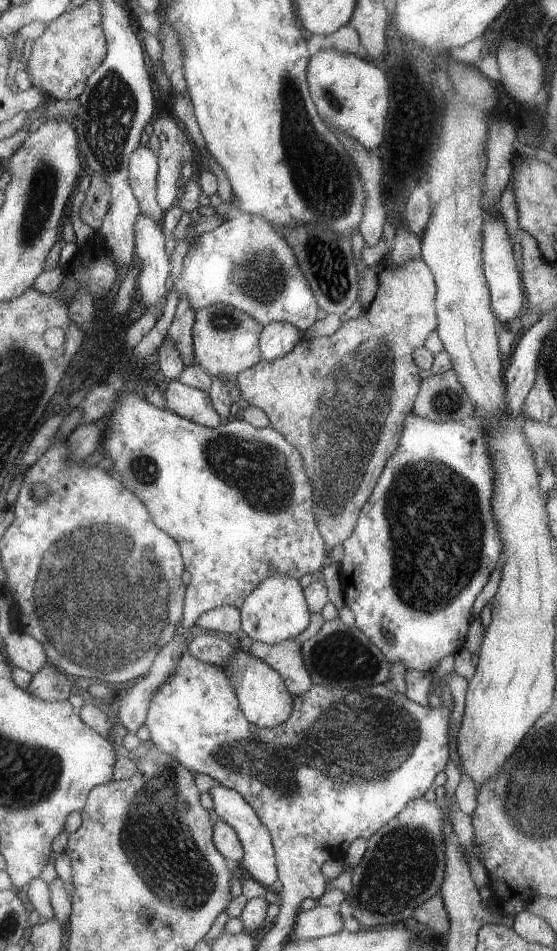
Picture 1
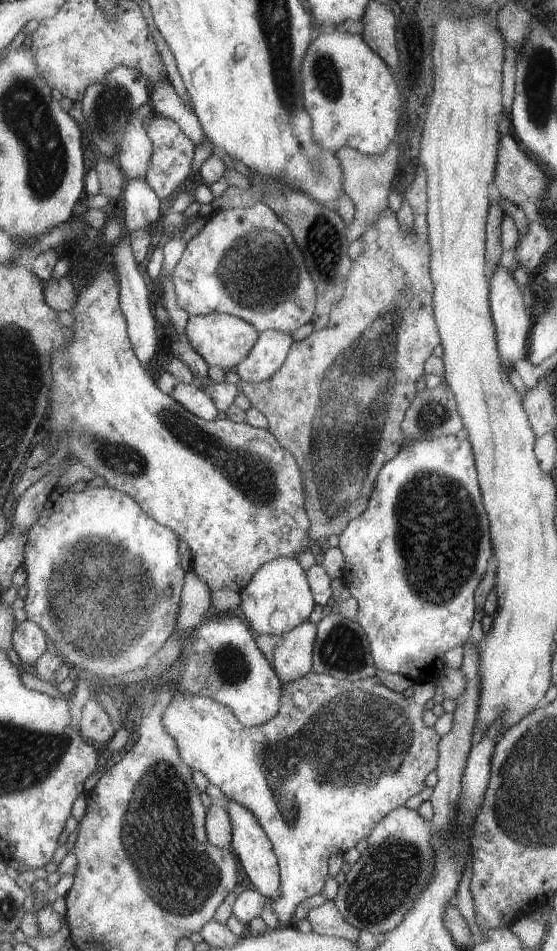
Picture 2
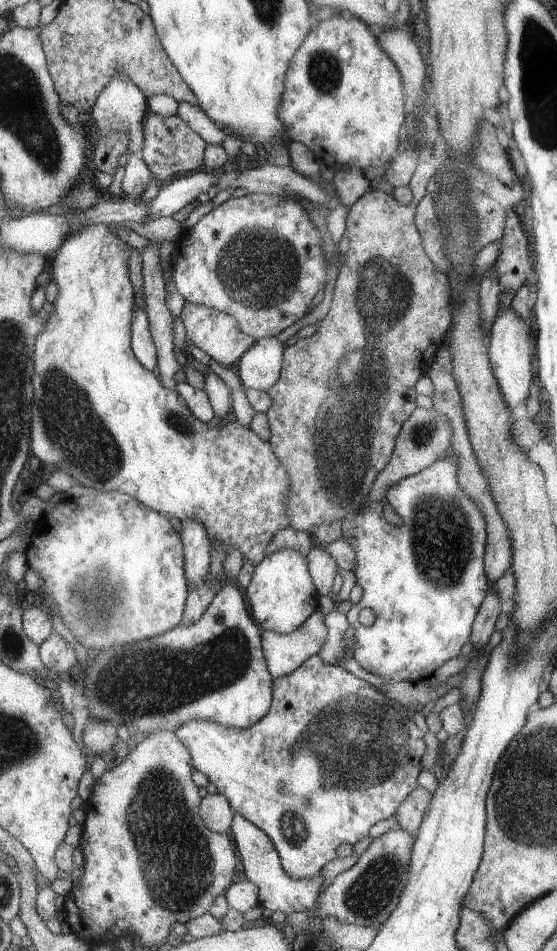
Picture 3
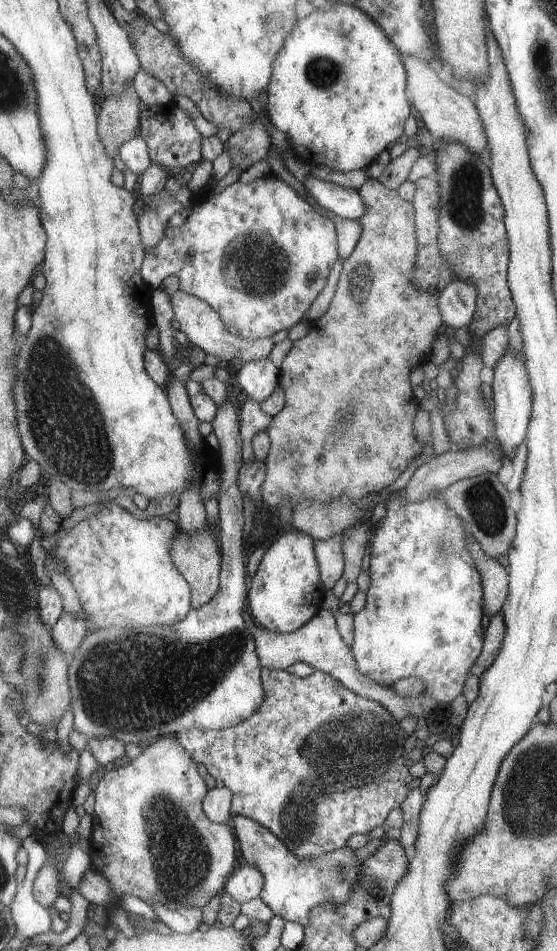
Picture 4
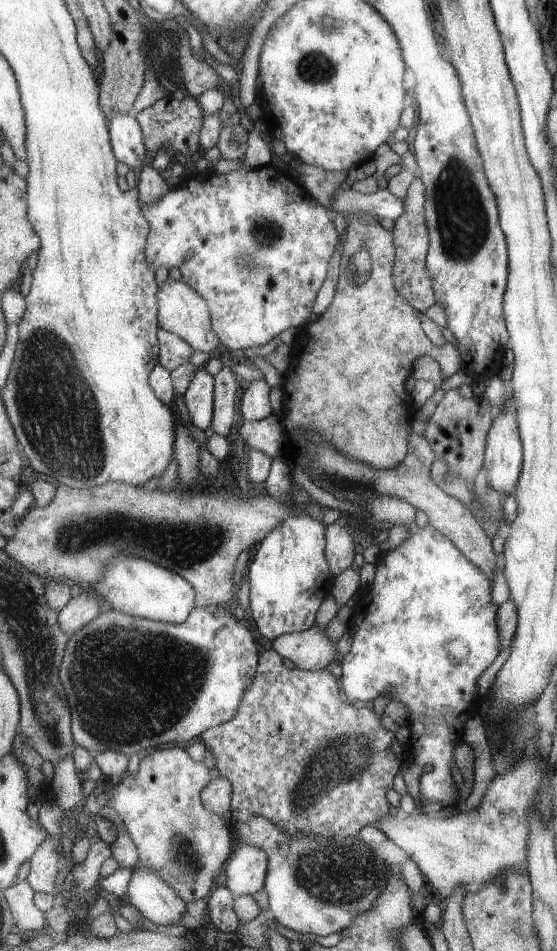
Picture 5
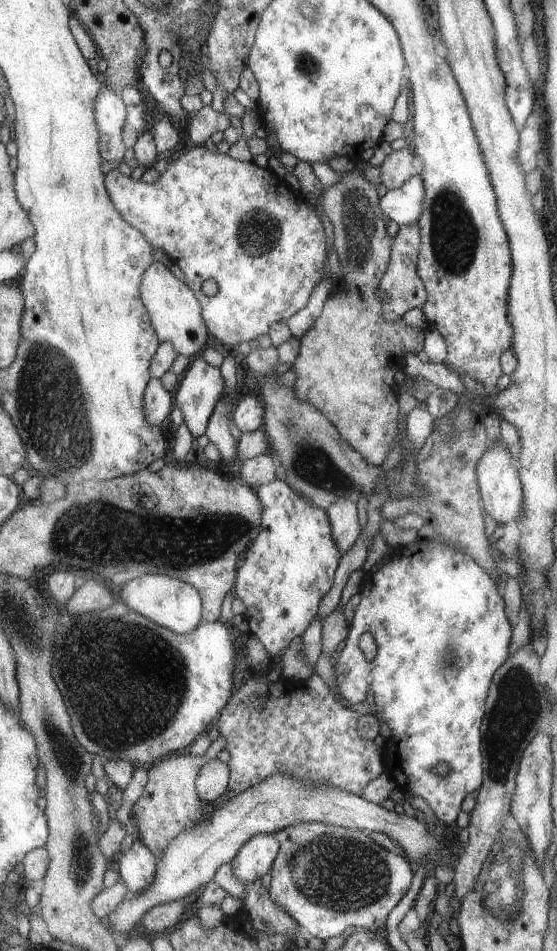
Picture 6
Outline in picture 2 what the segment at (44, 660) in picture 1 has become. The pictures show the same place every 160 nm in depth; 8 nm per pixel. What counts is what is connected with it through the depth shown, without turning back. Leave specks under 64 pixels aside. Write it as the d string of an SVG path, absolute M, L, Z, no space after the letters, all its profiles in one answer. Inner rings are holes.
M25 620L19 624L13 637L14 650L24 667L32 669L42 655L53 648L47 633L33 621Z

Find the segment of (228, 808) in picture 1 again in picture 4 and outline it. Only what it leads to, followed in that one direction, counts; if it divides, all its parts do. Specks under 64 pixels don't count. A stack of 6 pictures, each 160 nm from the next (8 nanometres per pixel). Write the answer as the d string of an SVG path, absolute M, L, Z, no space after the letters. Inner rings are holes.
M242 815L234 816L233 820L238 844L241 844L246 862L255 864L264 873L266 884L260 898L269 904L276 916L287 922L309 926L313 908L321 908L321 904L345 904L349 896L353 896L357 882L361 882L361 868L365 866L365 861L358 862L354 851L350 851L347 846L319 858L303 860L273 830L263 824Z

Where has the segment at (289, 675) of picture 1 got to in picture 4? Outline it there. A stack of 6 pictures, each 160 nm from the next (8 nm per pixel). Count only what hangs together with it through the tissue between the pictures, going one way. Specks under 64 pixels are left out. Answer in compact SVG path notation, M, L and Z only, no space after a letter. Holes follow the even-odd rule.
M321 610L308 624L293 633L271 632L258 623L253 625L253 635L257 640L258 656L262 667L287 670L289 666L293 666L297 662L307 663L315 668L315 671L325 671L333 675L338 682L341 681L346 688L361 697L383 704L399 722L409 714L417 718L427 718L436 705L429 694L423 692L418 696L401 696L388 685L381 686L381 684L365 678L365 674L363 676L359 674L357 662L353 658L352 647L347 646L347 642L345 642L347 638L341 636L343 632L337 628L337 620L333 615L331 610Z

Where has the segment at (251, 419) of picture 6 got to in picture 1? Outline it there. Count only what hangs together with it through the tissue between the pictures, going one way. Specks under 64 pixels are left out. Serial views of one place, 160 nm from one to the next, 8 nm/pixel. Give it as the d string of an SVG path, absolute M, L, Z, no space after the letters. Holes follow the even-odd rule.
M273 321L265 326L260 336L260 347L265 361L280 359L288 355L301 341L303 332L295 325Z

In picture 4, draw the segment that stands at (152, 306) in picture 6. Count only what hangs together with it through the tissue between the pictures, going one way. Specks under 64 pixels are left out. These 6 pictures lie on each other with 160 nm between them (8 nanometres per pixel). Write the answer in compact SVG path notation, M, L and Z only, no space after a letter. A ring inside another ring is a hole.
M178 289L171 298L175 322L179 324L179 329L187 334L193 345L199 346L205 353L216 356L219 361L231 362L235 358L241 358L244 363L257 362L269 358L273 348L279 343L279 338L265 338L259 340L245 340L235 336L227 329L224 321L221 320L220 313L211 304L205 302L197 296L191 296L187 292Z

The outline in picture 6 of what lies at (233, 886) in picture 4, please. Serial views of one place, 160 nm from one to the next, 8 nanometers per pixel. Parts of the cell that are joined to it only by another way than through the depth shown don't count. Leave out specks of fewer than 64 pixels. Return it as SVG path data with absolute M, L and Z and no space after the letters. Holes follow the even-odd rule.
M259 833L244 844L229 864L238 878L248 885L271 871L279 854L280 842L277 837L269 833Z

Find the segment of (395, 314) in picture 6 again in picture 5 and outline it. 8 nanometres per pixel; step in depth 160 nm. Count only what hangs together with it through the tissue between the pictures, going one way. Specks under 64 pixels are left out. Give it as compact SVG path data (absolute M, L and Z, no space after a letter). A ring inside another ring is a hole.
M421 176L413 181L404 198L405 212L395 221L393 227L396 240L396 267L394 277L397 290L422 313L433 306L438 298L434 289L434 280L427 266L430 249L430 232L426 219L426 186Z

